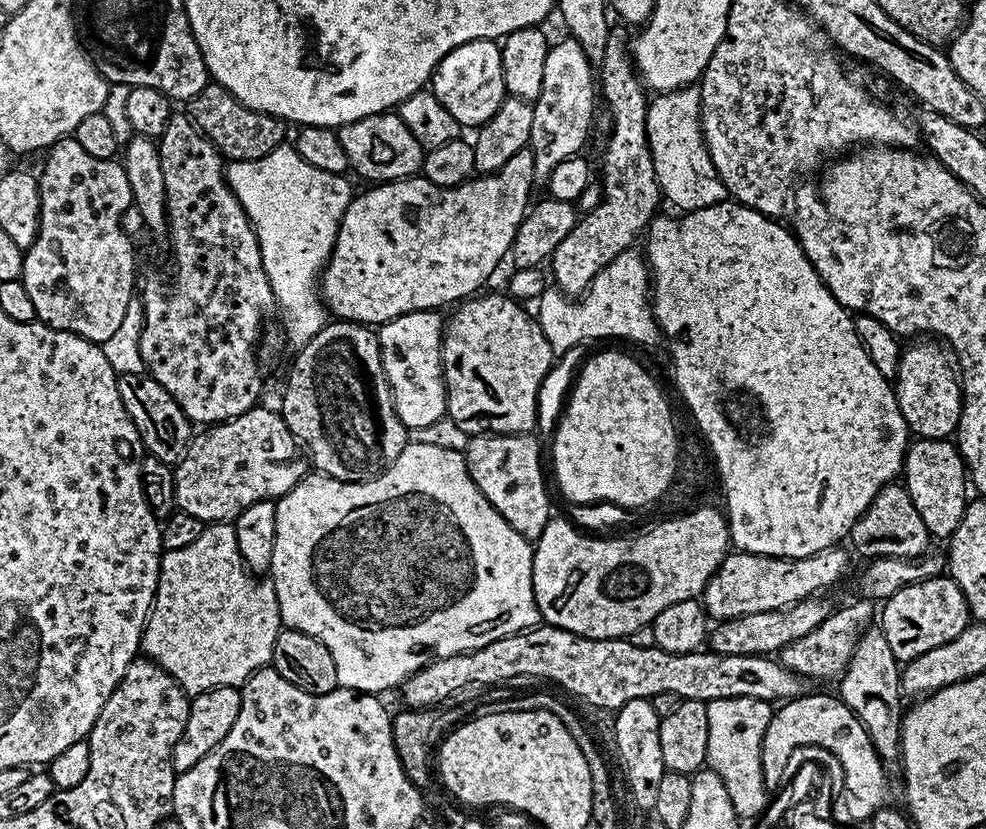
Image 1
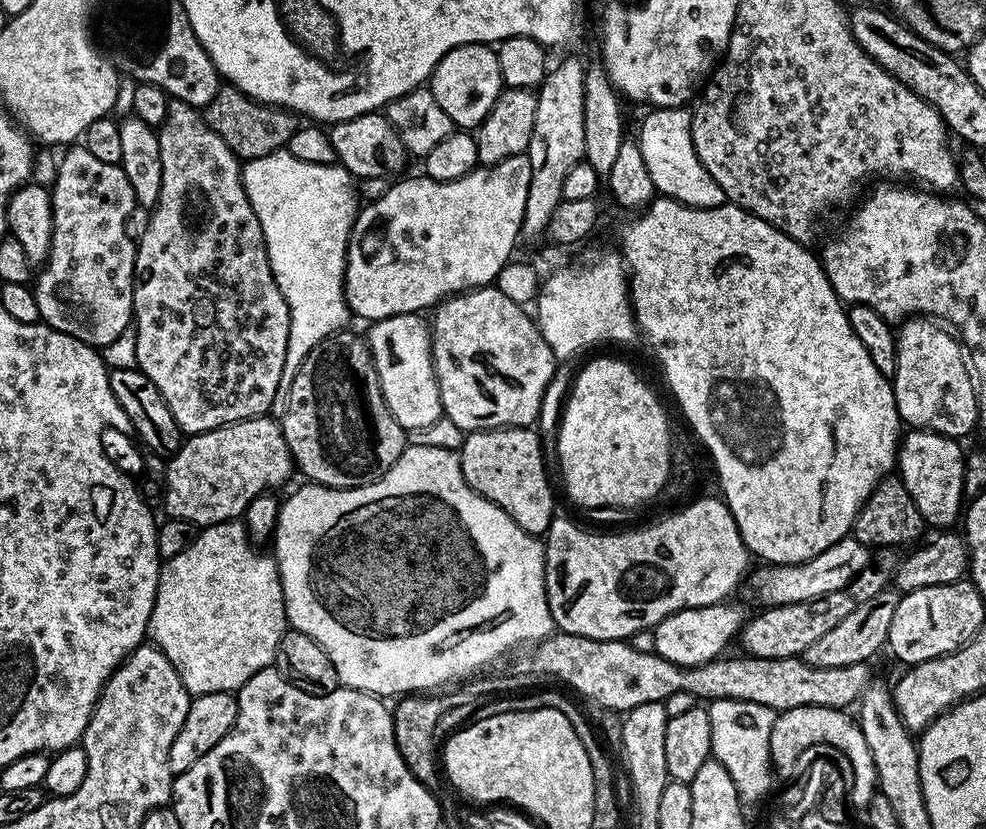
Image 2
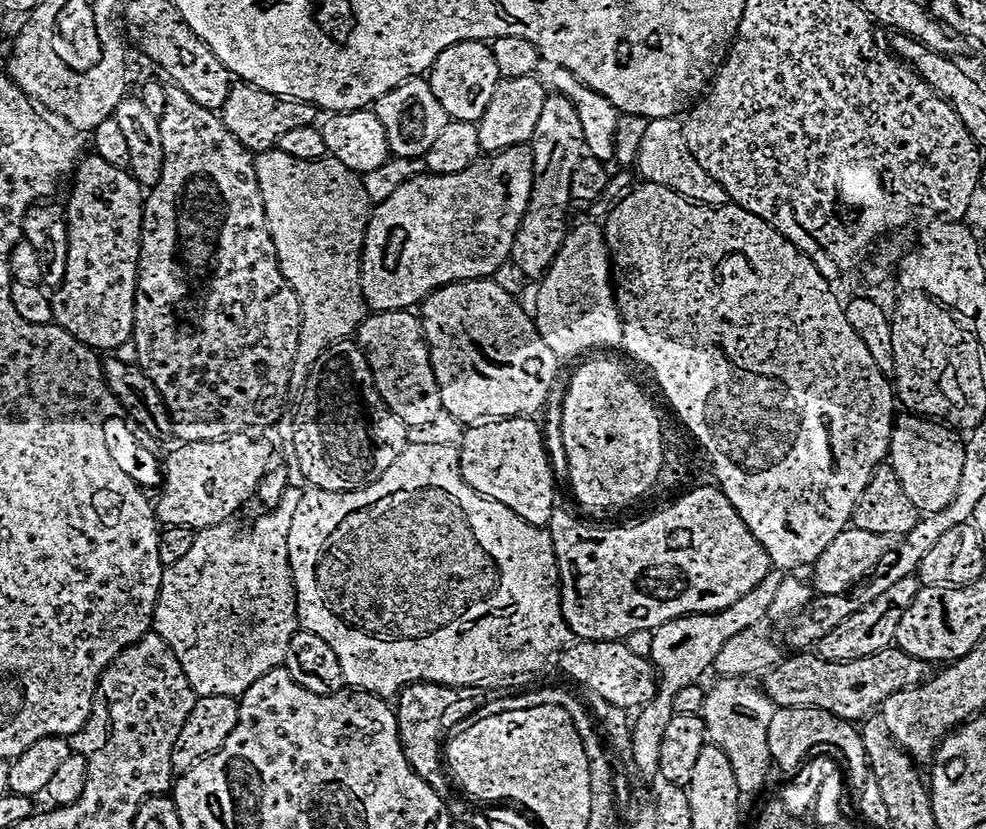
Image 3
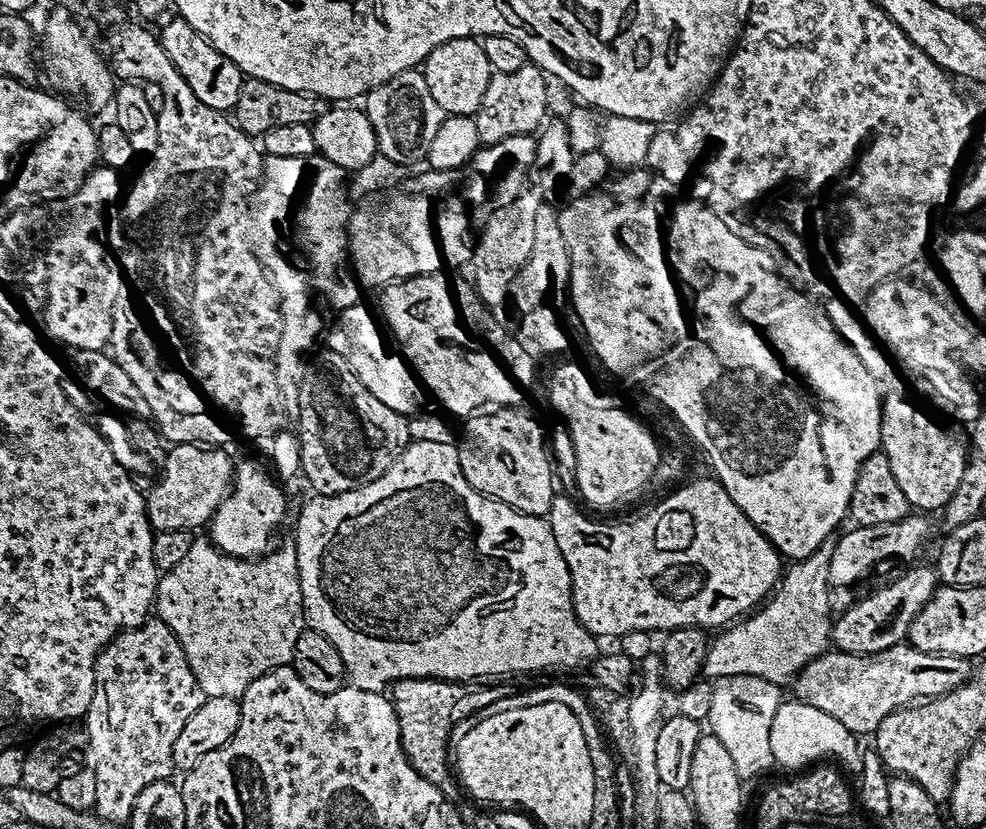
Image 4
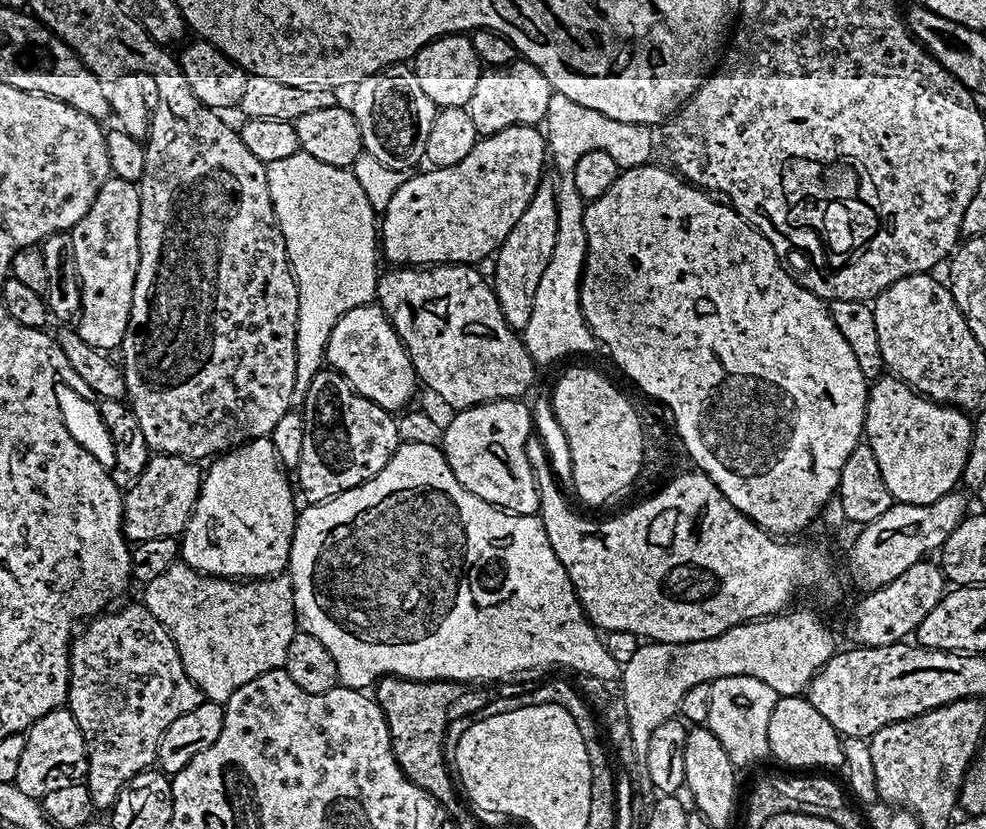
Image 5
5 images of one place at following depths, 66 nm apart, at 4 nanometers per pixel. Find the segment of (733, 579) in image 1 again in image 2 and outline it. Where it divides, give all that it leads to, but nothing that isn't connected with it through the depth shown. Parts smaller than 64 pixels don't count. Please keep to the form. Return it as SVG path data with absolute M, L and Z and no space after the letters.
M849 534L844 539L834 542L822 554L810 558L801 564L768 564L753 571L752 592L761 600L761 605L793 604L806 602L819 596L830 594L834 590L842 590L863 568L869 567L870 549L868 545L858 542L855 535Z

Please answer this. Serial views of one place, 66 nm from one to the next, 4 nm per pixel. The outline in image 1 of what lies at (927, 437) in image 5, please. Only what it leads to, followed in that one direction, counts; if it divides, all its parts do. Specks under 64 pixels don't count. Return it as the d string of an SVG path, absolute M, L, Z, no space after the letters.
M917 439L905 455L903 475L908 476L908 480L906 479L908 493L918 514L922 514L922 522L926 522L929 537L951 538L954 530L958 530L958 522L962 522L964 507L969 501L969 497L964 496L966 465L959 447L951 439Z

